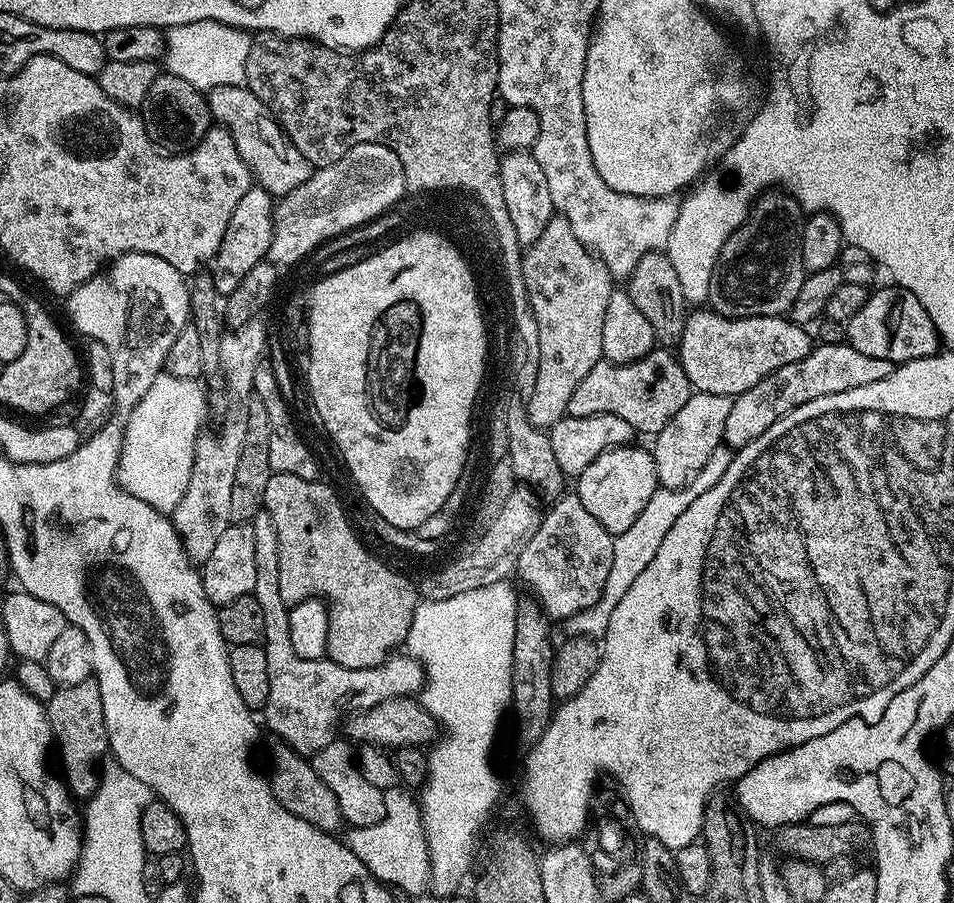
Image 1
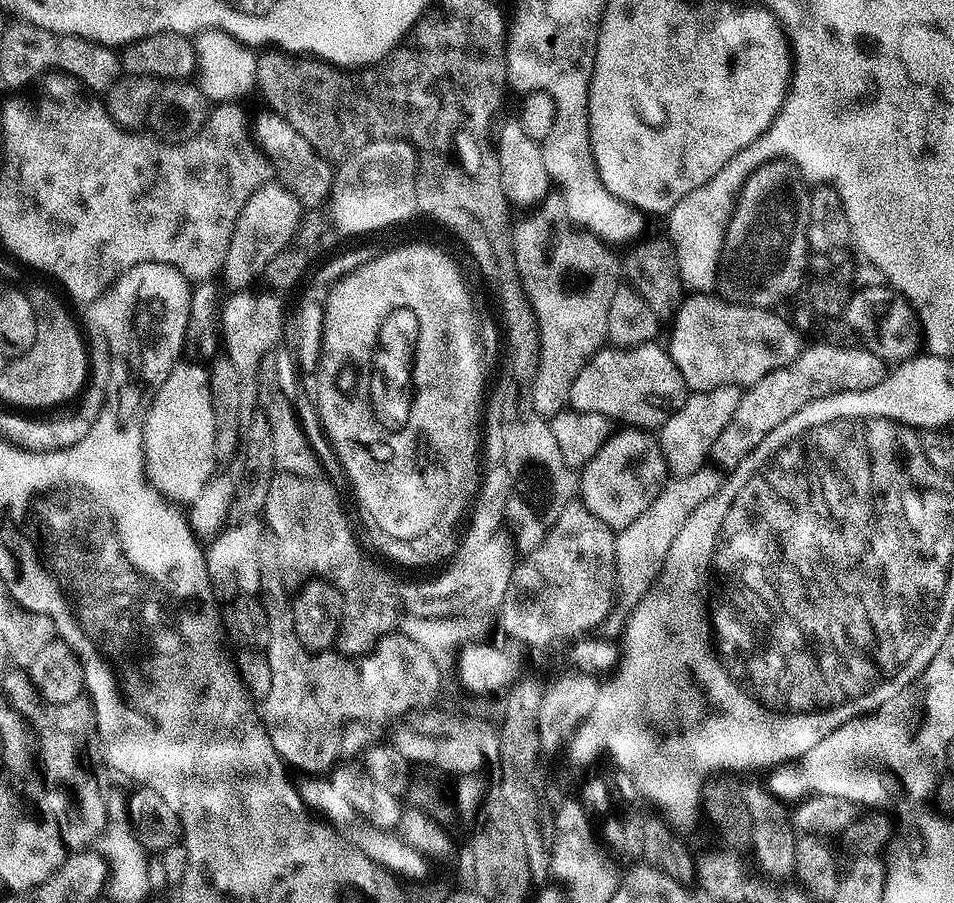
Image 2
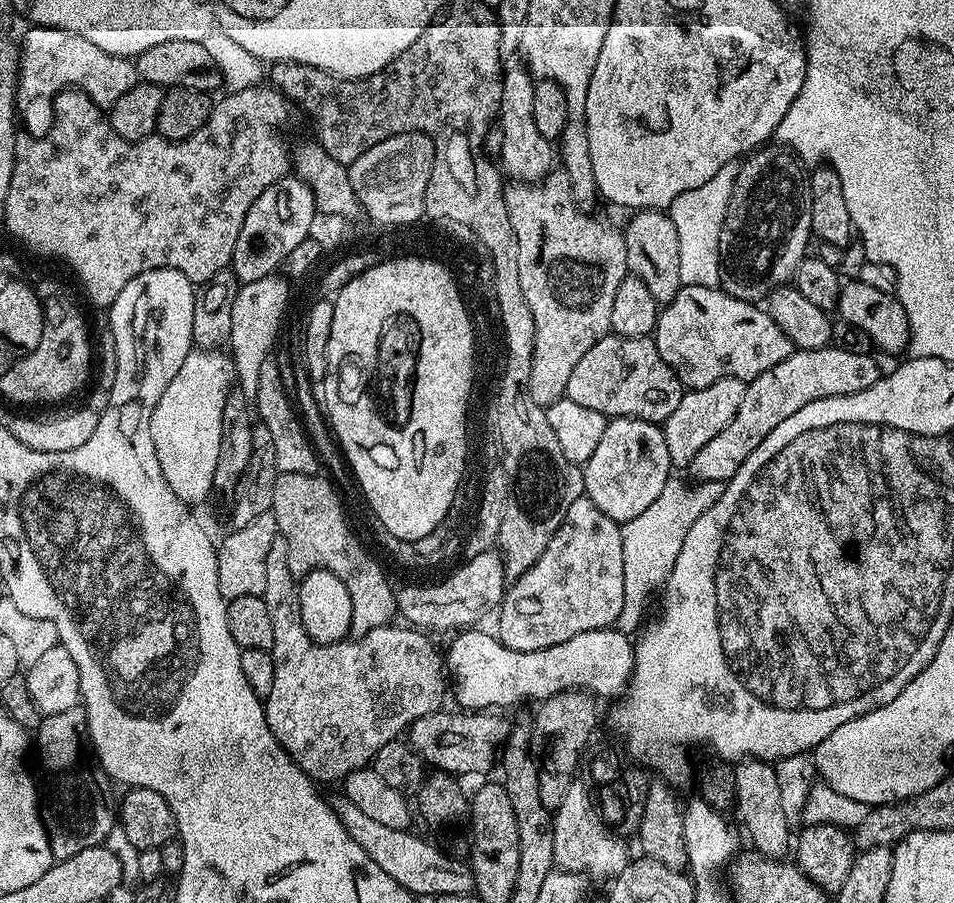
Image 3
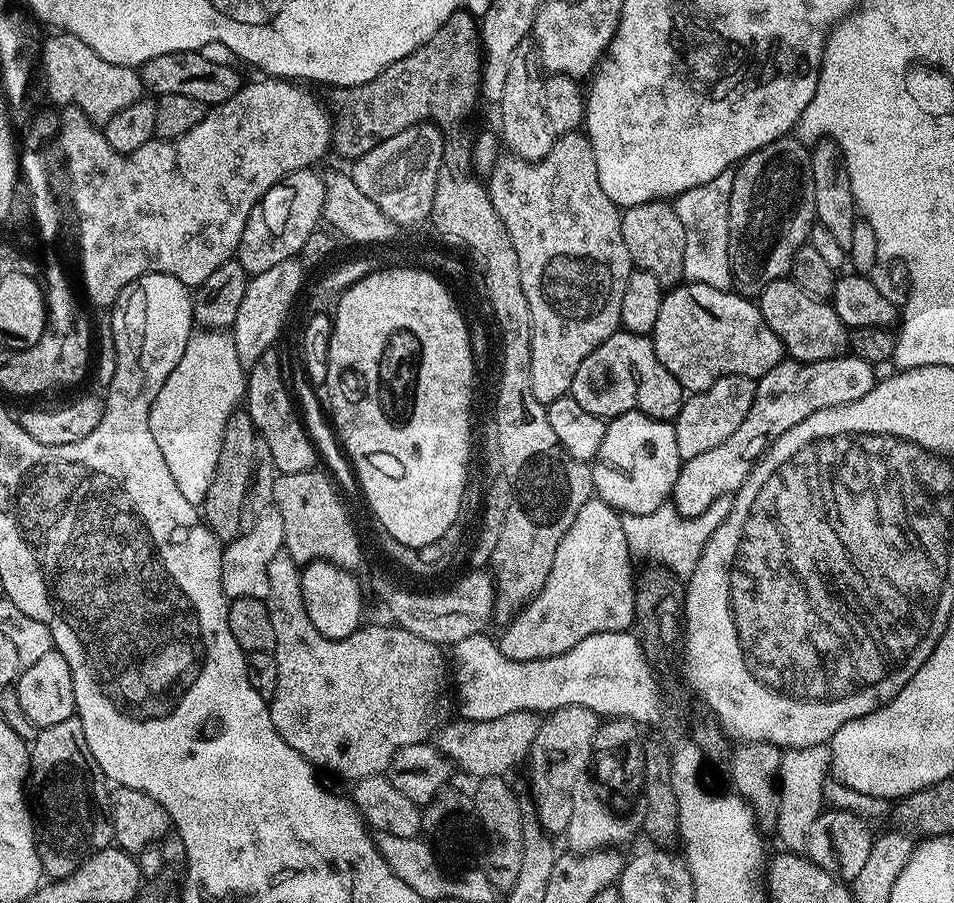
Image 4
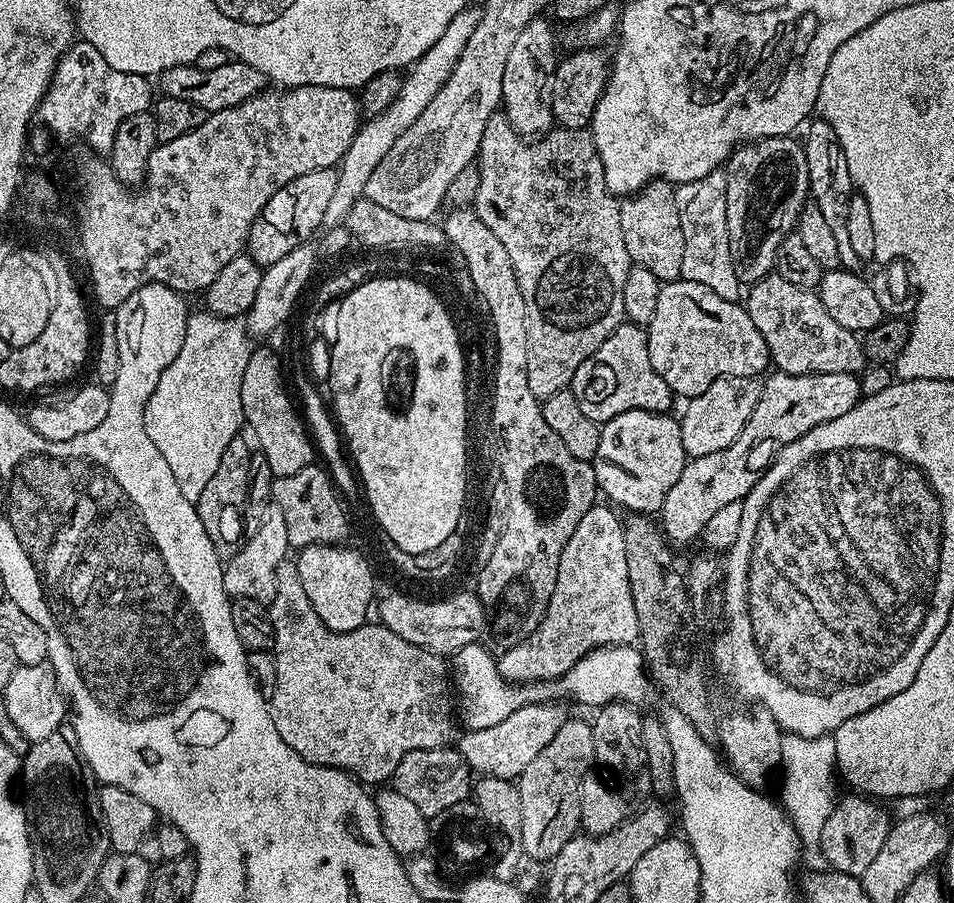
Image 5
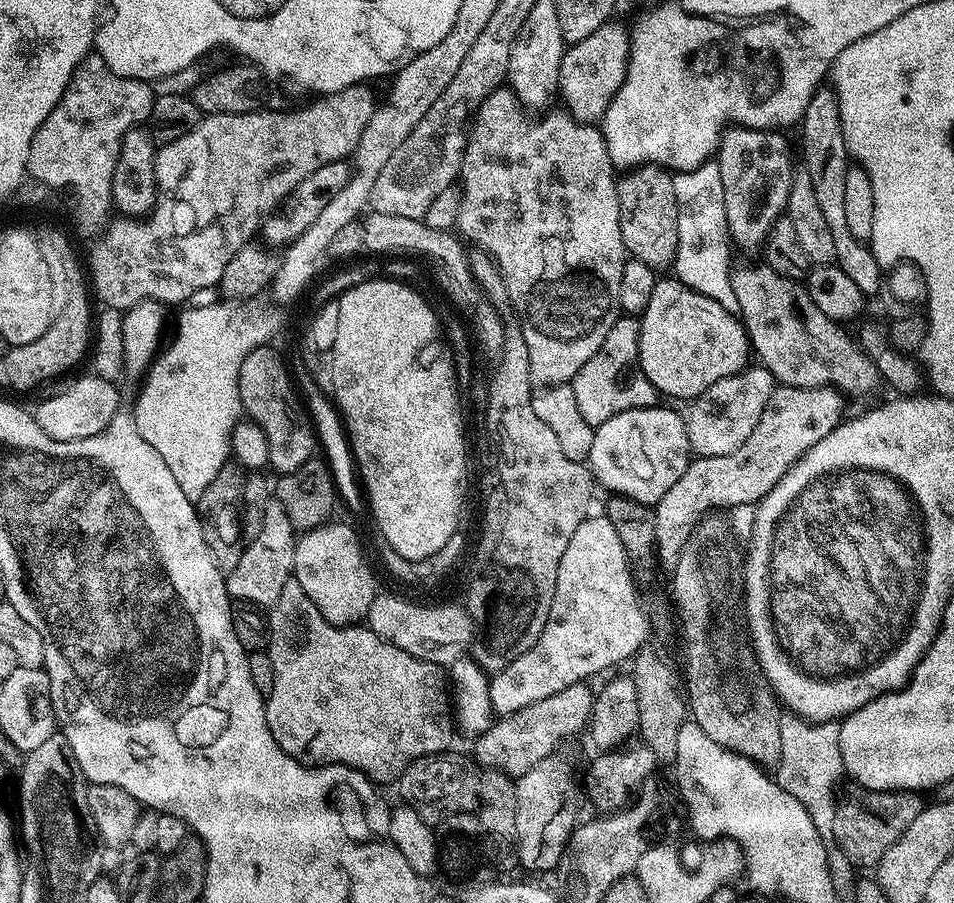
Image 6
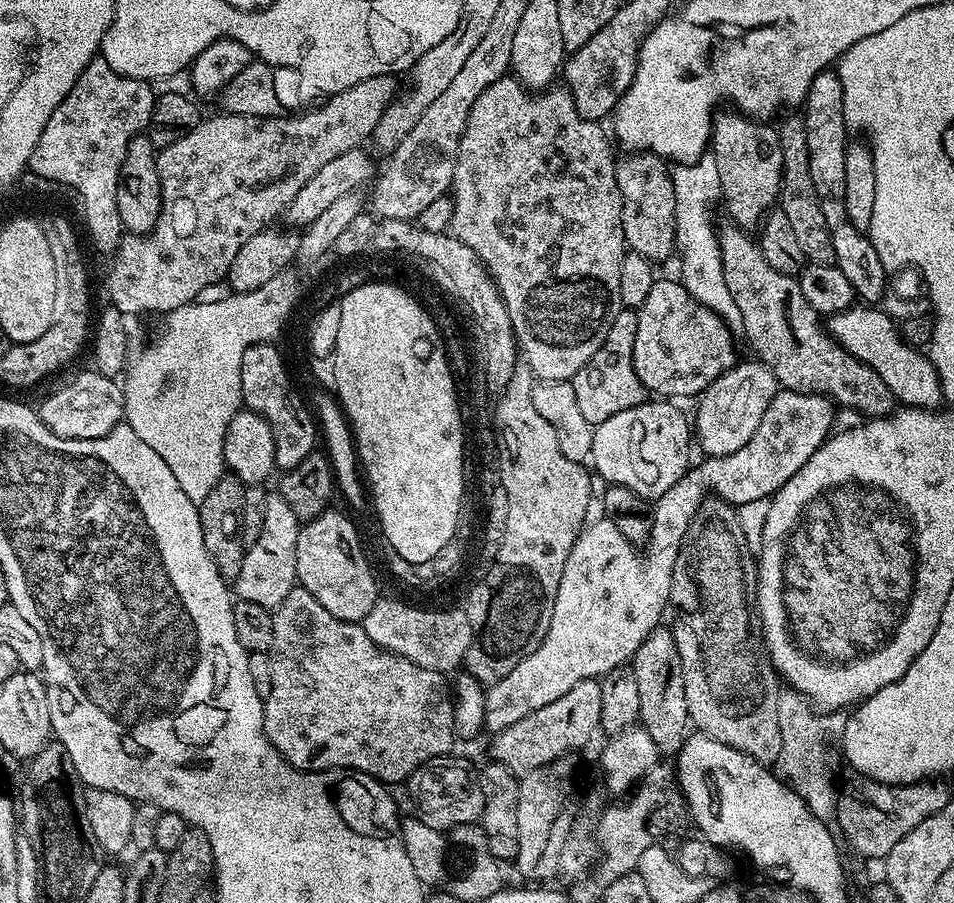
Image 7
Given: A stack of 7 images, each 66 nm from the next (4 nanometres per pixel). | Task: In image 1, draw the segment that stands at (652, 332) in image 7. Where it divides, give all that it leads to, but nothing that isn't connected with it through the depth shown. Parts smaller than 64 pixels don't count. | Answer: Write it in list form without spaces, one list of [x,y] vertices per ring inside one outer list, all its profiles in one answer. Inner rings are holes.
[[[705,310],[693,316],[691,313],[685,319],[678,359],[696,392],[735,398],[774,370],[806,358],[813,347],[813,333],[805,325],[795,324],[787,315],[730,318]]]

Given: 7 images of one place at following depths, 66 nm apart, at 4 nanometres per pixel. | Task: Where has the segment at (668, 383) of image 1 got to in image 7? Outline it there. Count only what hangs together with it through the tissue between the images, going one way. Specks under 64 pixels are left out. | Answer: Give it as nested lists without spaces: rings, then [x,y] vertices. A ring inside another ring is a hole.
[[[621,310],[614,318],[614,322],[610,322],[610,330],[606,330],[602,346],[594,350],[594,358],[590,358],[590,362],[586,362],[586,366],[582,366],[582,370],[578,370],[578,374],[571,379],[574,395],[578,398],[578,407],[582,409],[586,422],[590,422],[593,426],[606,422],[606,418],[614,418],[614,414],[622,414],[622,410],[630,410],[649,399],[648,389],[644,387],[634,370],[634,334],[638,334],[636,312]]]

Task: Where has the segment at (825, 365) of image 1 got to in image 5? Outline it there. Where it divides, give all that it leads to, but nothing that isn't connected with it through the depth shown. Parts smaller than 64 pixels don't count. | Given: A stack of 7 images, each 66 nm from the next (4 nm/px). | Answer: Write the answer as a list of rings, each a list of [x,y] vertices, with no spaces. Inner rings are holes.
[[[776,370],[760,385],[760,397],[746,422],[742,426],[742,434],[726,450],[714,450],[714,454],[702,454],[691,457],[685,463],[682,475],[674,486],[670,486],[670,494],[666,494],[666,502],[662,509],[662,532],[669,541],[684,544],[687,540],[699,537],[722,506],[730,502],[741,502],[760,480],[760,475],[772,465],[772,461],[787,444],[797,440],[802,434],[814,430],[814,426],[822,426],[822,422],[834,422],[834,418],[842,418],[846,410],[854,410],[854,406],[862,399],[860,392],[861,377],[855,372],[842,374],[786,374]]]

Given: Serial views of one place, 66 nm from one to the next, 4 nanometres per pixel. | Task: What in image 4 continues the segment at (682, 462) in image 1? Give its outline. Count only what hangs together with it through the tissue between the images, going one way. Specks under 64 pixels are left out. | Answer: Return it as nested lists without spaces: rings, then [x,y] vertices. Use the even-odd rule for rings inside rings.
[[[719,376],[706,391],[689,395],[674,421],[681,461],[703,454],[710,450],[710,446],[718,446],[718,442],[734,434],[734,430],[742,426],[742,418],[746,418],[755,393],[756,380],[753,377]]]

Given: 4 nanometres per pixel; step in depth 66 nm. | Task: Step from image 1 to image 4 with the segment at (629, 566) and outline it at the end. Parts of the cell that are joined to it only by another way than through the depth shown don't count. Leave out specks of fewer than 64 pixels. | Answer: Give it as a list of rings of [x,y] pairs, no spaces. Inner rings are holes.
[[[723,495],[716,498],[713,503],[698,517],[685,517],[678,514],[669,502],[663,504],[650,514],[626,515],[622,514],[622,535],[627,551],[638,558],[651,558],[655,563],[661,564],[675,574],[682,582],[686,582],[697,568],[698,558],[710,535],[714,534],[718,526],[726,520],[732,509],[733,495]]]

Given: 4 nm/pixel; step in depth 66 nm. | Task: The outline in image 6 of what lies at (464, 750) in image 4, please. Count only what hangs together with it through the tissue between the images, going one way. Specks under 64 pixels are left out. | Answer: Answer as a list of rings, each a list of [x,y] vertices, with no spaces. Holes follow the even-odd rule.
[[[587,683],[568,686],[550,698],[540,699],[520,711],[493,721],[474,741],[473,759],[479,767],[491,771],[507,773],[519,778],[536,766],[542,758],[554,752],[566,736],[576,733],[583,725],[587,725],[592,713],[594,694]]]

